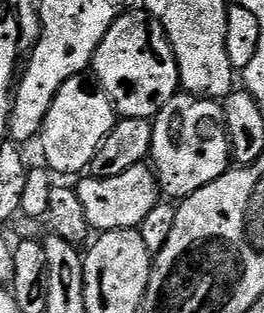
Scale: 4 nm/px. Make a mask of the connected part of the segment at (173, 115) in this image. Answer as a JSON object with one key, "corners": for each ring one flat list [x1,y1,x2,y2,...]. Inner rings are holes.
{"corners":[[179,92,167,100,157,117,152,119,152,124,151,169,160,193,166,199,187,199,230,169,225,108,220,101]]}

